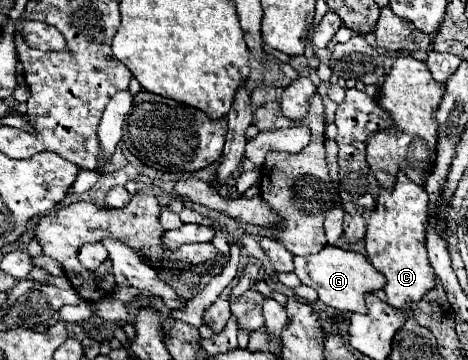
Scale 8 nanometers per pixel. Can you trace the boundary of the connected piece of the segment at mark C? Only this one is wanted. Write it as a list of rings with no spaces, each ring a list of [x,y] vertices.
[[[398,172],[394,190],[380,190],[374,210],[366,210],[368,232],[364,236],[370,262],[386,276],[386,302],[394,308],[402,308],[408,302],[418,302],[426,290],[434,288],[434,272],[426,256],[424,236],[428,222],[428,192],[408,180],[404,172]]]

